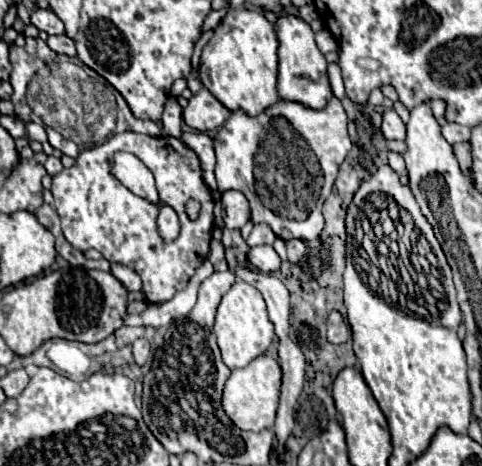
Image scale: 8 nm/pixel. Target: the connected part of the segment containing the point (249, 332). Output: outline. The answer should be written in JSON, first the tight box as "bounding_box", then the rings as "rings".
{"bounding_box":[214,280,274,370],"rings":[[[236,280],[232,284],[232,288],[222,296],[222,302],[218,306],[214,334],[218,338],[222,360],[230,370],[248,366],[256,356],[262,356],[268,350],[274,338],[274,324],[268,318],[266,302],[256,286],[250,286],[244,280]]]}

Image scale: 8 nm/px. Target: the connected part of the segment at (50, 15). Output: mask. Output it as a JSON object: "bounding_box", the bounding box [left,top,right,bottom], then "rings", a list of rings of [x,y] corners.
{"bounding_box":[30,10,64,34],"rings":[[[34,10],[30,14],[30,22],[38,28],[38,30],[44,30],[48,34],[64,34],[64,24],[62,20],[52,12],[52,10]]]}

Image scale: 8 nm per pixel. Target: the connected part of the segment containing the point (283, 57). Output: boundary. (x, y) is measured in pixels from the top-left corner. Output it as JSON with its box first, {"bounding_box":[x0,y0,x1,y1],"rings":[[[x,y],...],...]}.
{"bounding_box":[276,14,332,108],"rings":[[[282,14],[276,20],[278,36],[278,94],[284,100],[302,102],[310,108],[322,108],[332,98],[326,74],[326,58],[314,42],[314,30],[298,14]]]}

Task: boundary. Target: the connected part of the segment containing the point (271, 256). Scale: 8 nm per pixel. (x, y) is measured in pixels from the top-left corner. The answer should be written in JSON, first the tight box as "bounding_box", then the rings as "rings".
{"bounding_box":[248,244,282,272],"rings":[[[268,244],[250,248],[248,260],[256,270],[262,270],[262,272],[276,272],[276,270],[280,270],[280,264],[282,264],[276,250],[272,246],[268,246]]]}

